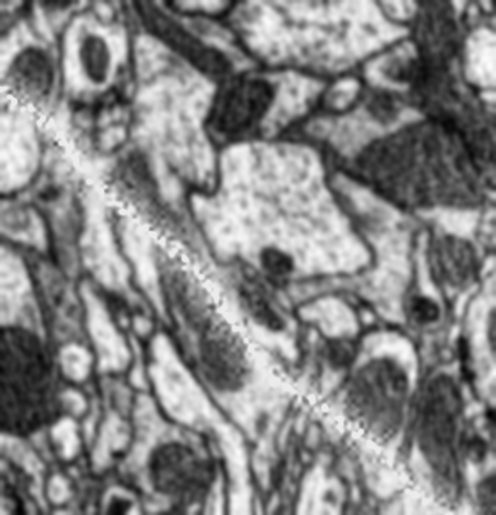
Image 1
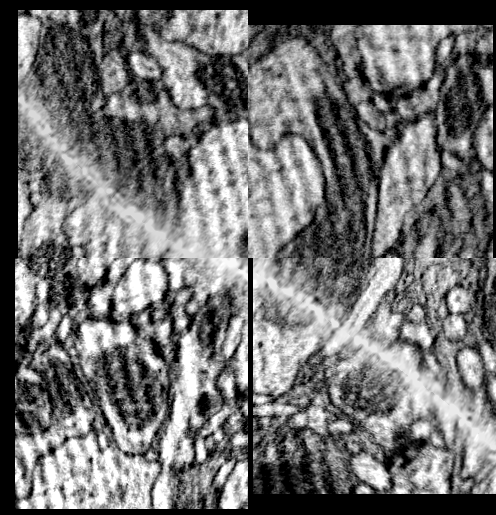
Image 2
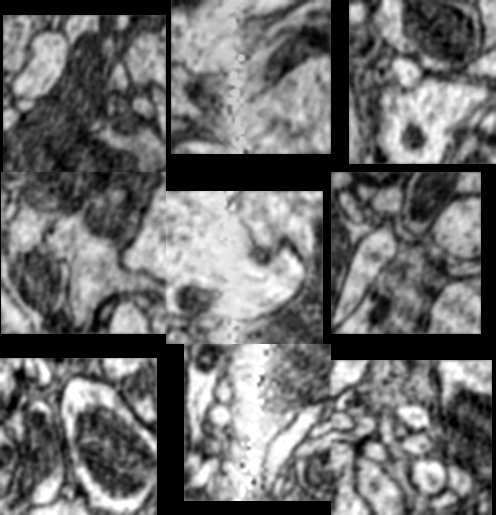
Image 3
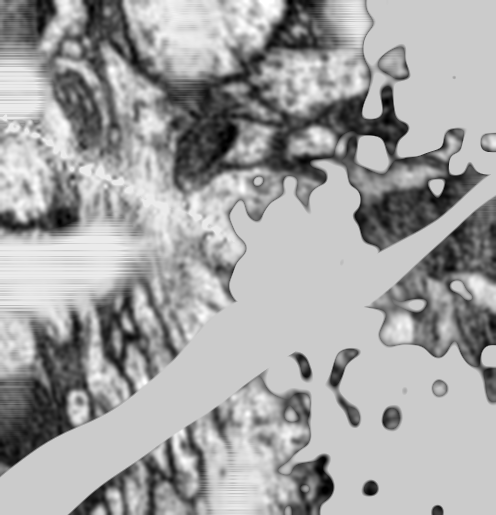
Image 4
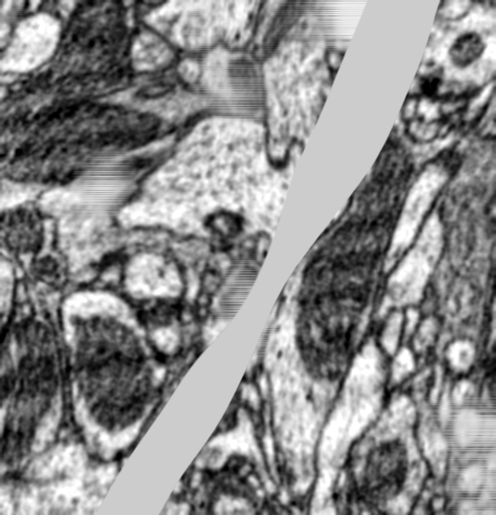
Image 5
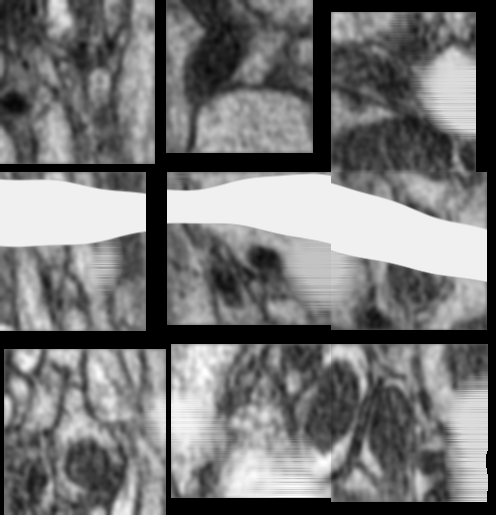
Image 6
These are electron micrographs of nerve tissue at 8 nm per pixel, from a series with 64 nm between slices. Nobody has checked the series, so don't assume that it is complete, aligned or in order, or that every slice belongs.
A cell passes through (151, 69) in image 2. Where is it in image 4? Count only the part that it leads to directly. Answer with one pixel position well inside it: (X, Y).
(318, 141)

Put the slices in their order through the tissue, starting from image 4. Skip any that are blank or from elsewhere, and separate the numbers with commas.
4, 6, 1, 5, 3, 2

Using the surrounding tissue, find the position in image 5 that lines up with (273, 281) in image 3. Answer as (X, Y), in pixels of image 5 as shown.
(287, 171)

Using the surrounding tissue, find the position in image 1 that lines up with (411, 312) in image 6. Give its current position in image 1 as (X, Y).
(457, 290)

